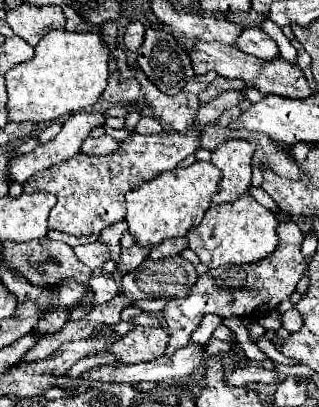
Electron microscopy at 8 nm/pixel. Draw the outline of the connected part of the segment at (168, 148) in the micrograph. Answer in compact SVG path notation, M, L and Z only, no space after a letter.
M238 90L224 92L214 100L202 104L196 112L194 124L184 132L178 130L162 130L154 136L132 134L128 140L120 142L120 152L108 156L88 156L76 154L74 158L48 168L46 172L36 172L30 180L24 182L24 192L50 192L58 198L58 204L50 210L48 226L52 230L60 230L72 236L100 234L104 228L120 222L126 216L126 200L124 194L142 186L142 182L152 180L164 170L174 170L176 164L194 154L200 148L200 136L206 126L212 126L214 120L222 116L228 108L238 106L244 100L244 94Z

